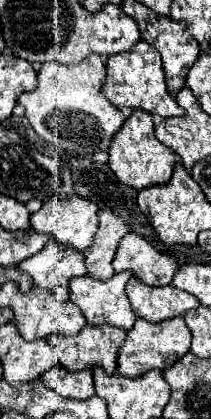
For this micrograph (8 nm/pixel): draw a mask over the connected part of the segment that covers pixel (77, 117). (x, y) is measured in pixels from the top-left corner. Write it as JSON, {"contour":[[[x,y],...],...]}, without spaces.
{"contour":[[[92,53],[76,65],[48,61],[38,71],[38,87],[32,93],[22,93],[18,103],[26,109],[32,129],[50,143],[78,155],[90,155],[98,149],[106,151],[112,135],[122,127],[124,113],[114,107],[102,93],[106,65],[100,55]]]}

